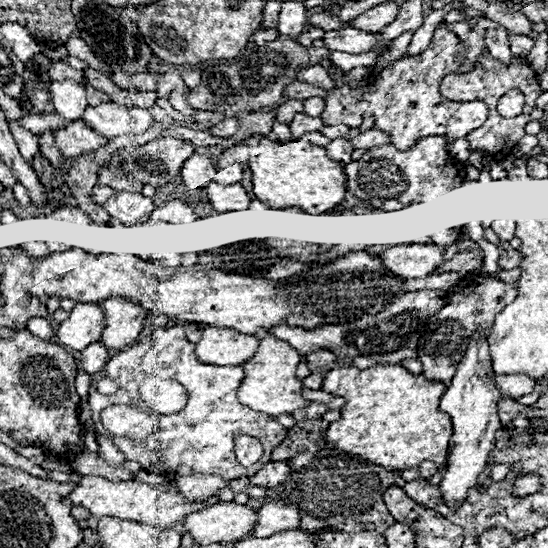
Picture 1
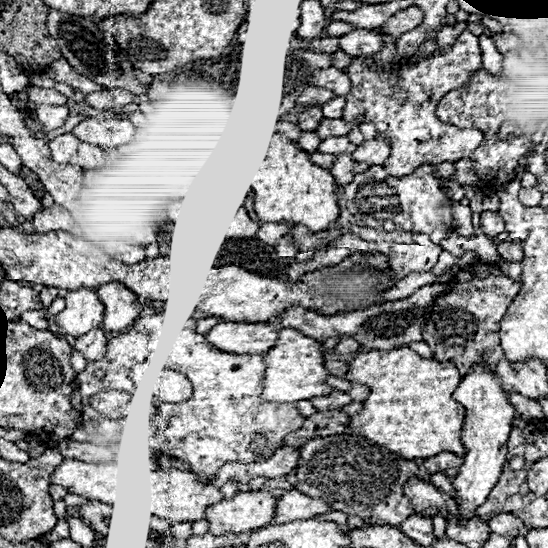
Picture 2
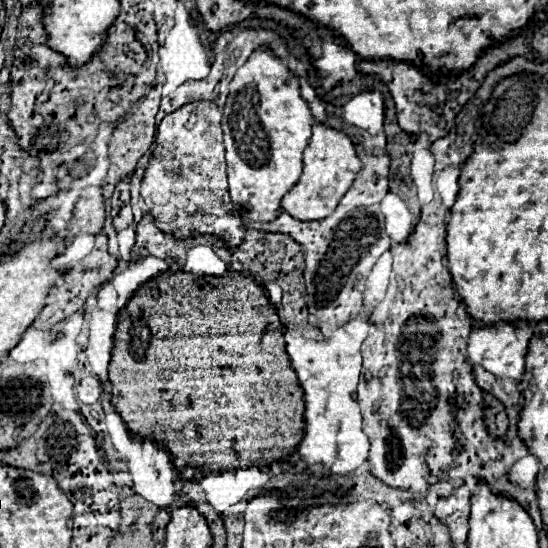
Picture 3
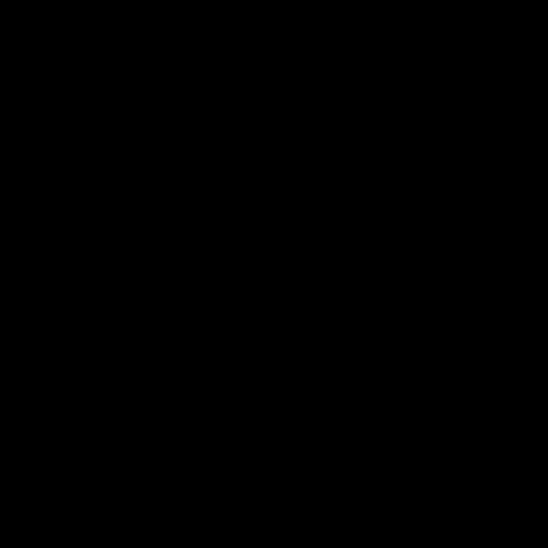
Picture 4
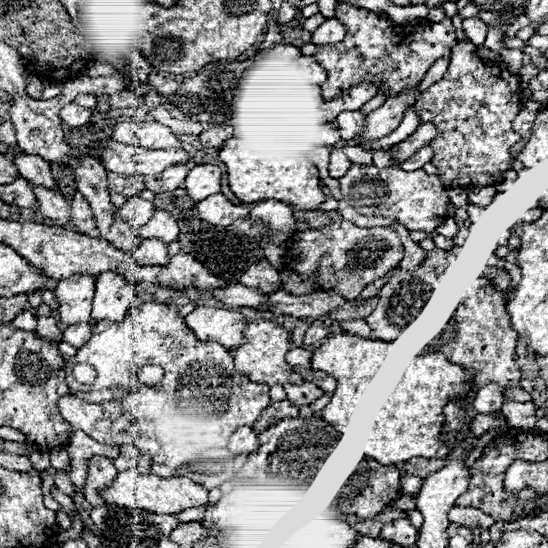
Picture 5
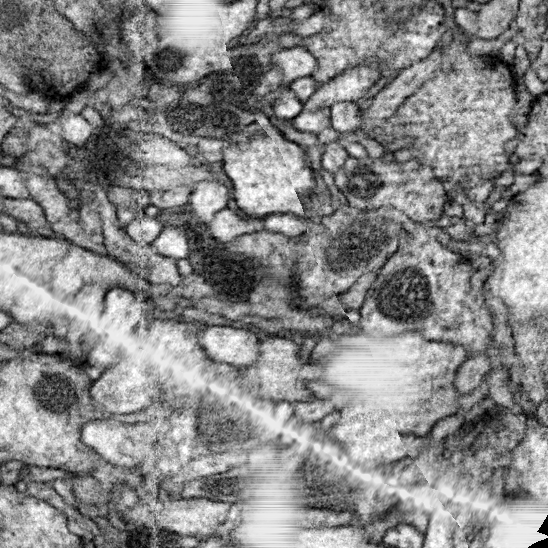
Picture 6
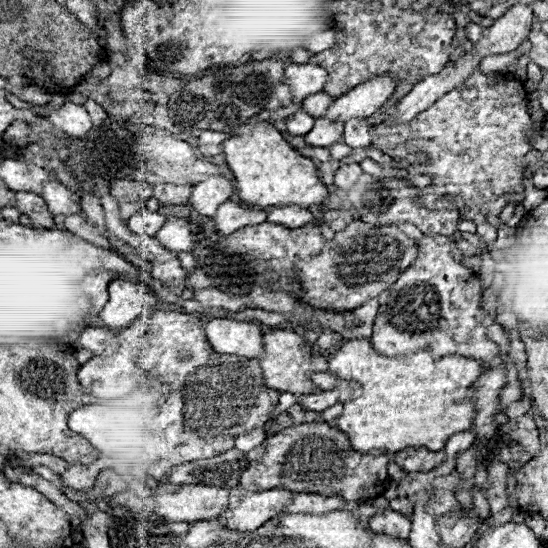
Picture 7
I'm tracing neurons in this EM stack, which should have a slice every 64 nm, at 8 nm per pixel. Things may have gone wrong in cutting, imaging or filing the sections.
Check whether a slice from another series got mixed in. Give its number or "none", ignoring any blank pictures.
3

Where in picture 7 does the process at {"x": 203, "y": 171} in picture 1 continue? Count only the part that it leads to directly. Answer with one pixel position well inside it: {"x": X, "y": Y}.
{"x": 213, "y": 193}

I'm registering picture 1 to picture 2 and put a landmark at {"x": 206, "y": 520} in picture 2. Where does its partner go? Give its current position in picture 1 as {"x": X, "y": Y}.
{"x": 195, "y": 531}

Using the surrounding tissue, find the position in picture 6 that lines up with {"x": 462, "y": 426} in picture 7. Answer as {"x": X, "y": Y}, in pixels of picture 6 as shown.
{"x": 449, "y": 411}

